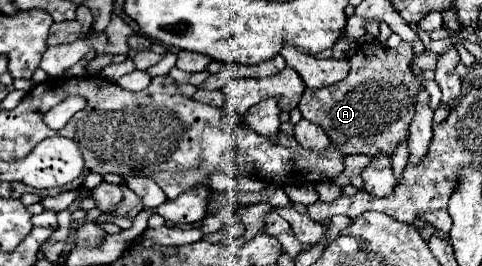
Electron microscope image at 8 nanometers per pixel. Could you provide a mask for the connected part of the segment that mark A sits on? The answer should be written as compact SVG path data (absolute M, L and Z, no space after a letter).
M401 42L395 50L381 44L359 46L349 58L351 72L343 82L319 90L305 88L299 102L301 116L319 124L341 154L393 154L397 144L407 136L421 90L411 72L411 58L413 48L409 42Z

